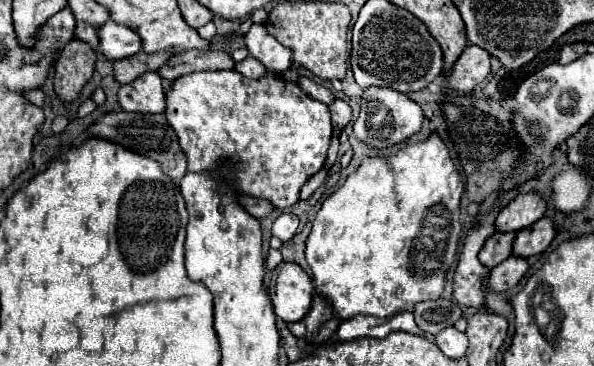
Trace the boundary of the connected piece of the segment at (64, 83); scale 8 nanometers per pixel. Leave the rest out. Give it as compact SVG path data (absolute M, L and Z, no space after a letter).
M72 40L64 46L58 62L56 62L56 76L54 76L54 90L58 100L64 104L74 102L84 84L92 78L96 62L96 52L82 40Z

